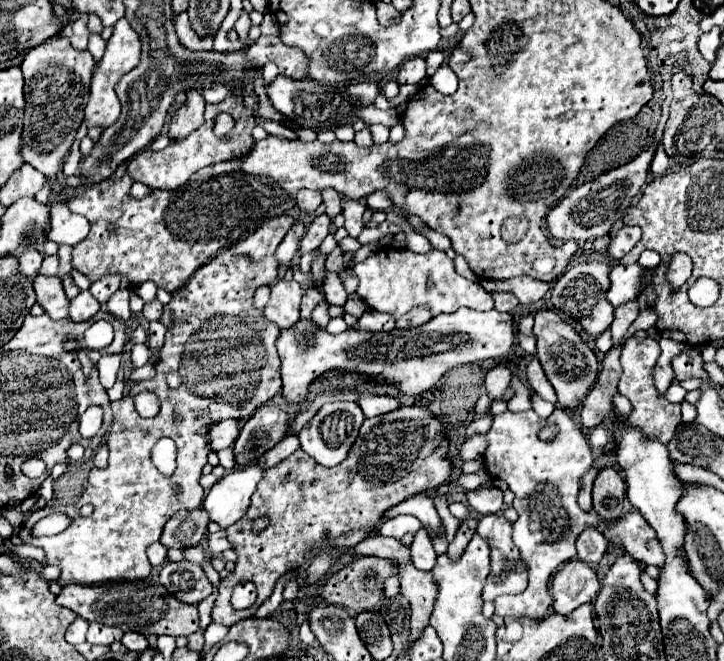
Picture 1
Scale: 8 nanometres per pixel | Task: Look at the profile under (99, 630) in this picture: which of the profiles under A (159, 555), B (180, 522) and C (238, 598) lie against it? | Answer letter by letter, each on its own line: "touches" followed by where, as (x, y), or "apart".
A: apart
B: apart
C: apart

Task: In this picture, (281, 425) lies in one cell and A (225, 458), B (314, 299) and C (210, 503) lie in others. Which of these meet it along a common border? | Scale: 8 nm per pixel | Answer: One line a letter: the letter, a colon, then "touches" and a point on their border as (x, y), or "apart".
A: touches (234, 456)
B: apart
C: touches (243, 467)

